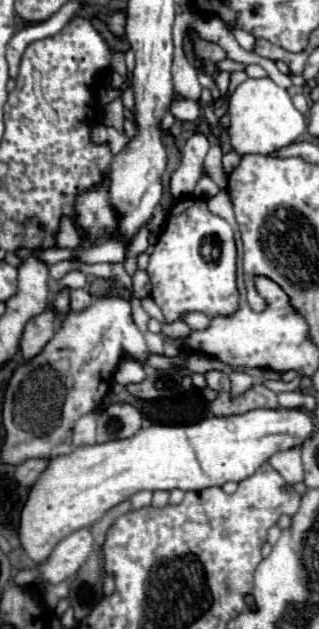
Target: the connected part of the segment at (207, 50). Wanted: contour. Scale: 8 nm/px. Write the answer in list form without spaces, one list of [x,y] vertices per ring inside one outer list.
[[[194,35],[194,53],[196,53],[196,57],[204,59],[204,71],[206,71],[206,75],[214,75],[216,73],[214,63],[226,59],[226,53],[224,53],[222,47],[218,47],[216,43],[202,41],[198,35]]]

